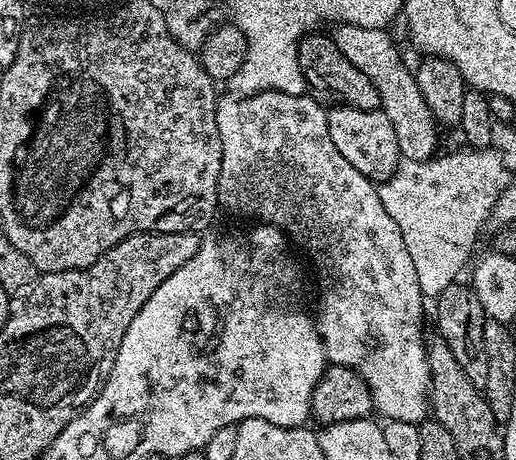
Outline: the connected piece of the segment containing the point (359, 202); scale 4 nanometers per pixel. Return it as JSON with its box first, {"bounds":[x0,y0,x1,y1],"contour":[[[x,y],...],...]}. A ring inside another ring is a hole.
{"bounds":[217,90,431,424],"contour":[[[278,90],[218,97],[217,127],[223,144],[223,160],[217,205],[237,218],[254,218],[254,223],[277,227],[294,247],[302,246],[309,253],[321,277],[315,321],[326,359],[334,366],[346,366],[363,376],[373,398],[373,409],[382,414],[382,419],[420,424],[426,421],[431,410],[425,334],[427,299],[419,288],[415,266],[411,264],[399,226],[387,216],[375,183],[363,176],[363,172],[351,168],[339,148],[331,144],[329,115],[320,104],[308,93],[291,96]]]}

